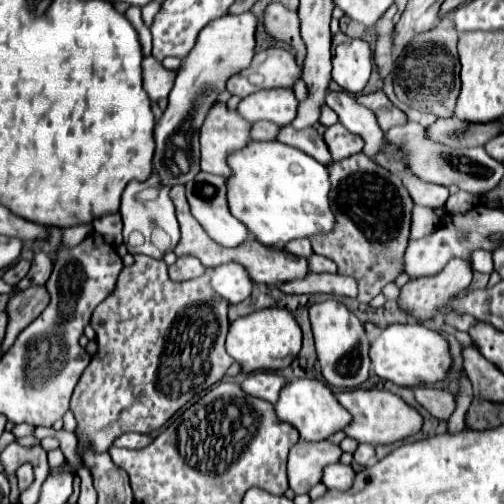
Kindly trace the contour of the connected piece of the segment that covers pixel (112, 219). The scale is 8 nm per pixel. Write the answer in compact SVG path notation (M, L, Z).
M108 213L94 219L94 231L98 231L108 243L120 245L122 243L122 221L118 213Z

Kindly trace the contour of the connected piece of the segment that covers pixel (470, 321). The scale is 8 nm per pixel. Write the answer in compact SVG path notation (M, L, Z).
M450 313L448 317L444 317L444 321L446 321L448 325L452 325L452 327L456 327L458 331L470 331L470 327L478 323L474 317L458 315L458 313Z

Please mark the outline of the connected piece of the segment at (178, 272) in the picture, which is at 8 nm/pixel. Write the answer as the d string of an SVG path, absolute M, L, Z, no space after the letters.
M192 255L178 257L176 263L168 267L168 275L170 275L174 281L196 279L196 277L200 277L200 275L204 275L204 273L206 273L204 265L200 265L200 261L196 261L196 257L192 257Z

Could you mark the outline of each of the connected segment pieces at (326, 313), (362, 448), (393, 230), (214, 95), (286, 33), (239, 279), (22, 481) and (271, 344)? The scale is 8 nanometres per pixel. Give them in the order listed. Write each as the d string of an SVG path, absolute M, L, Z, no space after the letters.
M328 299L324 303L316 303L310 307L310 321L324 379L340 389L354 389L362 385L368 379L370 357L368 357L368 339L358 317L352 315L340 301Z
M360 443L358 449L354 451L354 461L360 465L370 465L374 463L374 447L368 443Z
M364 153L334 161L330 171L330 205L336 215L336 227L328 235L312 237L314 253L332 259L340 275L350 275L358 281L358 301L370 303L386 283L400 275L400 259L408 247L412 199L396 173L376 165Z
M252 11L210 21L200 31L192 51L182 59L174 87L168 95L168 107L154 127L154 169L164 185L186 185L200 171L200 127L212 105L218 101L218 95L226 89L228 79L250 65L256 47L256 27L258 17Z
M272 3L266 7L266 31L276 39L276 41L286 41L296 49L296 59L302 65L304 61L304 43L300 39L298 31L298 15L294 11L288 11L280 3Z
M226 263L210 271L212 289L230 303L244 301L252 291L252 281L246 269L238 263Z
M24 463L24 465L16 471L16 477L18 477L18 487L20 487L20 491L24 491L24 489L32 483L32 479L34 479L32 465L30 465L30 463Z
M266 307L246 317L238 317L234 323L230 323L226 339L226 351L234 357L234 361L242 365L244 373L288 367L292 359L298 355L300 345L302 345L302 331L294 315L282 307Z

